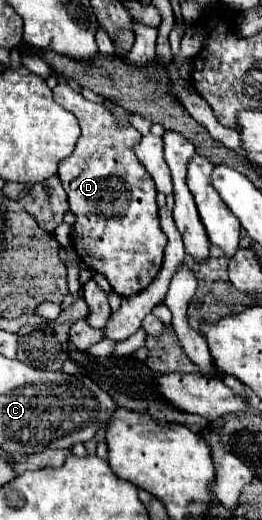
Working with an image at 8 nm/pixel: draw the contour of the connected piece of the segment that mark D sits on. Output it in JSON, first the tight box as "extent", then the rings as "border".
{"extent":[54,82,166,298],"border":[[[66,82],[54,88],[54,100],[70,110],[82,128],[72,156],[62,160],[58,170],[70,210],[78,218],[72,244],[86,266],[108,278],[116,294],[122,298],[134,296],[156,278],[166,246],[158,222],[154,182],[132,152],[134,144],[140,140],[140,132],[132,126],[116,126],[108,108],[86,100]]]}

